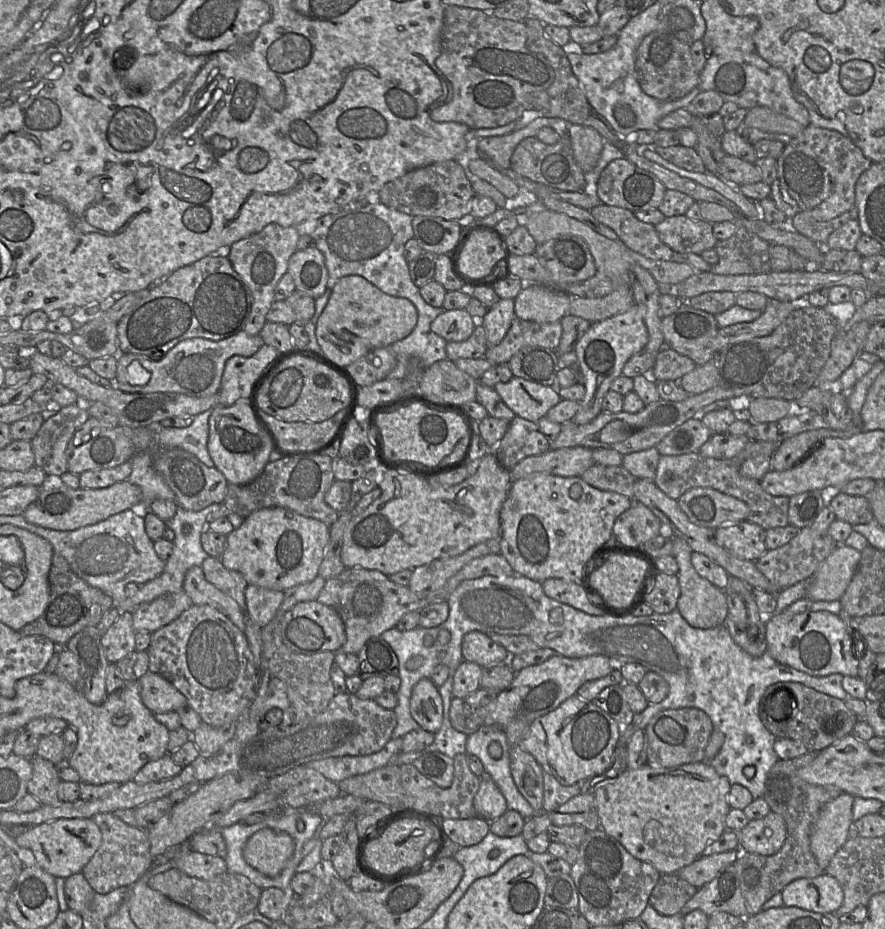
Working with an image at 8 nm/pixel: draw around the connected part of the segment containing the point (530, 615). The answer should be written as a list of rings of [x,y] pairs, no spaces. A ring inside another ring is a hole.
[[[515,574],[508,577],[483,576],[463,581],[451,593],[447,602],[449,605],[448,618],[436,627],[416,627],[409,631],[399,631],[394,627],[380,635],[391,646],[398,658],[399,677],[401,679],[400,689],[396,693],[397,705],[393,709],[397,718],[397,725],[386,745],[378,752],[369,755],[330,757],[308,762],[304,766],[312,768],[320,772],[327,779],[338,783],[349,777],[366,774],[392,763],[401,752],[402,737],[420,727],[410,713],[410,698],[413,687],[419,680],[431,678],[434,668],[439,664],[449,668],[447,680],[438,688],[443,701],[443,715],[444,712],[449,712],[453,698],[453,677],[458,666],[464,661],[462,656],[462,639],[465,634],[471,631],[493,632],[501,635],[526,635],[539,648],[550,648],[564,657],[581,658],[590,655],[603,655],[610,660],[613,668],[620,669],[624,664],[637,663],[649,671],[661,675],[669,686],[667,696],[661,702],[649,703],[642,712],[634,715],[632,722],[622,729],[621,743],[628,743],[631,736],[637,730],[645,730],[651,718],[658,712],[685,707],[698,708],[710,717],[713,728],[719,729],[725,736],[721,749],[710,762],[711,766],[719,775],[727,777],[731,785],[740,784],[747,788],[754,800],[763,797],[767,775],[772,766],[779,760],[773,748],[777,737],[766,729],[759,717],[760,699],[767,687],[776,682],[798,682],[821,693],[841,699],[844,702],[851,698],[842,687],[843,675],[836,673],[821,677],[812,676],[779,663],[767,651],[760,657],[751,656],[734,642],[725,624],[709,629],[695,628],[687,623],[677,609],[667,614],[653,613],[649,616],[632,615],[622,618],[606,615],[593,616],[549,598],[543,591],[542,583]],[[441,630],[448,630],[450,632],[451,637],[447,644],[441,644],[438,640],[438,634]],[[414,656],[421,656],[423,663],[418,669],[409,671],[406,668],[406,662]],[[749,765],[754,766],[756,769],[755,775],[751,779],[748,779],[743,772],[744,767]]]

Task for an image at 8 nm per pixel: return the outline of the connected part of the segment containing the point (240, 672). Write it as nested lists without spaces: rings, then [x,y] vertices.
[[[192,605],[177,619],[152,633],[147,650],[149,670],[165,677],[188,700],[205,724],[221,727],[237,722],[255,696],[257,670],[244,631],[225,614],[209,605]]]

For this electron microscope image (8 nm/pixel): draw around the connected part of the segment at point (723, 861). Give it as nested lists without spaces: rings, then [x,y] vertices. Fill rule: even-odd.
[[[735,849],[708,856],[701,856],[693,863],[677,871],[677,875],[693,886],[700,888],[710,882],[721,869],[734,864],[739,854],[739,849]]]

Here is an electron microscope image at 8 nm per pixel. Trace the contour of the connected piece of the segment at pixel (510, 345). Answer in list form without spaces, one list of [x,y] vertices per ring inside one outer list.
[[[514,318],[503,340],[489,346],[484,358],[494,365],[507,364],[510,358],[525,346],[540,346],[556,350],[562,334],[560,321],[539,323]]]

